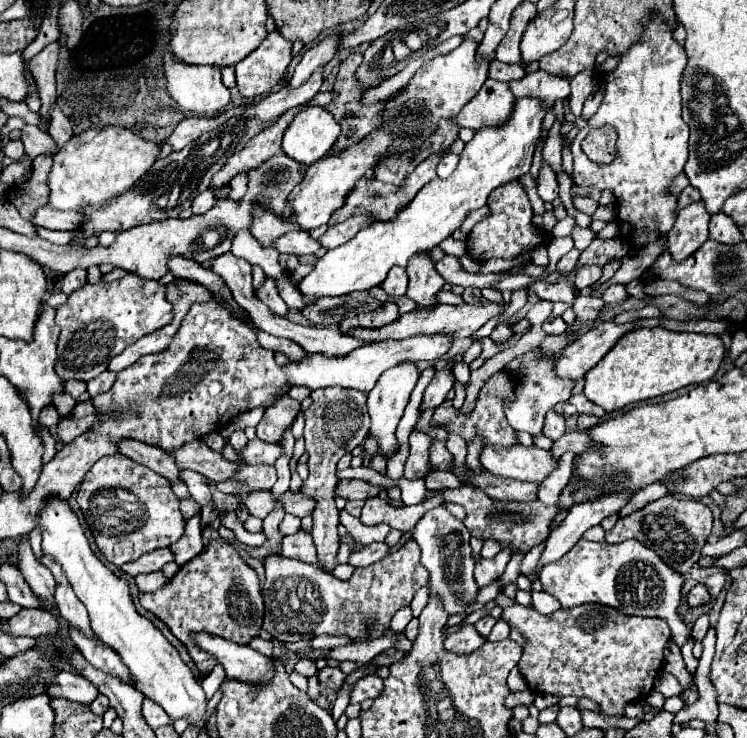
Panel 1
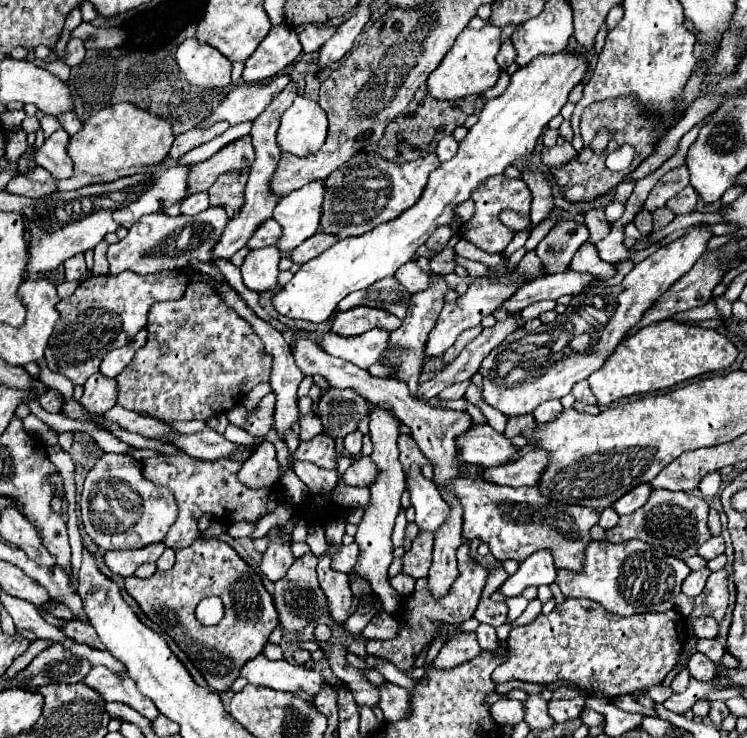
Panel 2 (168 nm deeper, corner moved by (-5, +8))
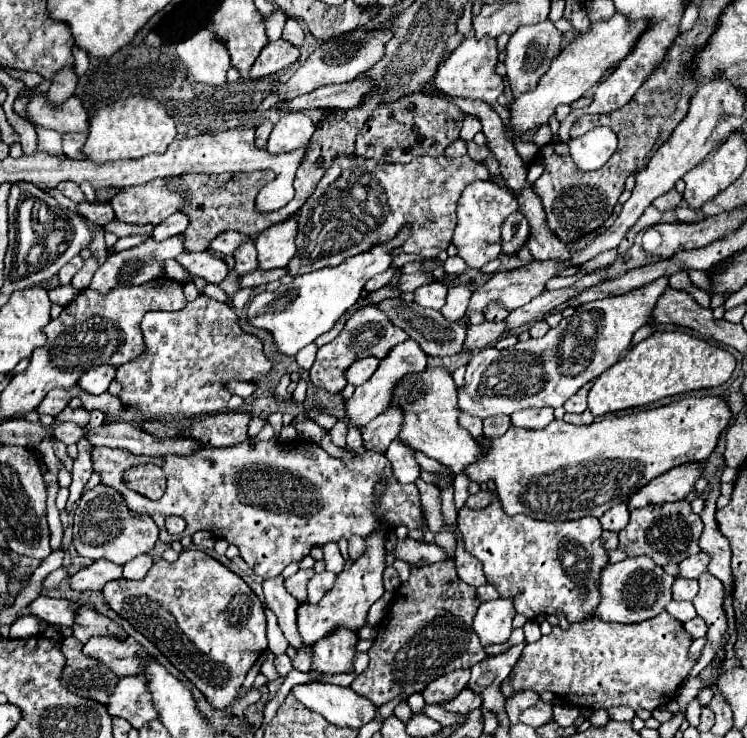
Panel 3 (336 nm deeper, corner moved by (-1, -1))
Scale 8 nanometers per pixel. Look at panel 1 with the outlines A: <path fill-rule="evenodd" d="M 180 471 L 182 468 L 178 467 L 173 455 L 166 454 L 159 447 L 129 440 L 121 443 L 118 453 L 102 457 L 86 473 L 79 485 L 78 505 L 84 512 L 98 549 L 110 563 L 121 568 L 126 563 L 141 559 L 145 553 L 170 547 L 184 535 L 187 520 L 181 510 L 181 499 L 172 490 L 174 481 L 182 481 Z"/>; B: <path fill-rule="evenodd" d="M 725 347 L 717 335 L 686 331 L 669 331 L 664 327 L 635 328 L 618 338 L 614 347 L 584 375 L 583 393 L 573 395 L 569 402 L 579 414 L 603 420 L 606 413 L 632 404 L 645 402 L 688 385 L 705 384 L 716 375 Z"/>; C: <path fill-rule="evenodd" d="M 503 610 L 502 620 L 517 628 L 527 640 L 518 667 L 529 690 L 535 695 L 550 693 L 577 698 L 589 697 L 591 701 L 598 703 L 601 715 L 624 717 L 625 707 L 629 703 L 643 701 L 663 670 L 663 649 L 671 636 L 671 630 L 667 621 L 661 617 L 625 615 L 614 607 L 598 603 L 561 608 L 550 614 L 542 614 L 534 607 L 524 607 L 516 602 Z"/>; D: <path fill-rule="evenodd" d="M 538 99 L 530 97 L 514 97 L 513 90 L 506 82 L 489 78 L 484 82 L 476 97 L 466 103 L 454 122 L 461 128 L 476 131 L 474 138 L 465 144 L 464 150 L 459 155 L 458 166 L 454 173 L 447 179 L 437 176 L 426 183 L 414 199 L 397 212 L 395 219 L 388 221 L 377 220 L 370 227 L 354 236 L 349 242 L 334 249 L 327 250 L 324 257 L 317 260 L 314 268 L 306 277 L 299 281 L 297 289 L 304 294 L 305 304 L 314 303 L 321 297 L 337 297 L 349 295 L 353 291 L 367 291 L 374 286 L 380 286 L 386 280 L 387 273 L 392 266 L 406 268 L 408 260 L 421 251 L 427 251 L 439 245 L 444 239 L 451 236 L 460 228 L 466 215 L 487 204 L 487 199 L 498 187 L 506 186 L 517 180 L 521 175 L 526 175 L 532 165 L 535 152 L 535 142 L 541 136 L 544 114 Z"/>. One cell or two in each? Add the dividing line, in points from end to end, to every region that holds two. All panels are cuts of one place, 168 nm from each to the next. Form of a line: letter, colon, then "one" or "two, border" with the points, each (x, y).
A: two, border (118, 452), (126, 454), (172, 482)
B: two, border (582, 394), (595, 403), (607, 412)
C: one
D: two, border (516, 98), (514, 111), (502, 124), (485, 126), (476, 131)

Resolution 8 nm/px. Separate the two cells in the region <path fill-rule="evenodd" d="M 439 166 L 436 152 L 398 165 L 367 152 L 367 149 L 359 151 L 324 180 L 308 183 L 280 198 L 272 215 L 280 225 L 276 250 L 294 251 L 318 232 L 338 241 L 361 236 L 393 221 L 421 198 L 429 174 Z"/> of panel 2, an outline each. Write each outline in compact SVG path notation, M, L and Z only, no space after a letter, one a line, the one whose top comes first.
M367 149L359 151L324 179L318 232L338 241L361 236L393 221L421 198L429 174L439 166L436 152L398 165L367 152Z
M324 180L308 183L280 198L272 215L272 219L280 225L276 250L294 251L318 233L323 196Z

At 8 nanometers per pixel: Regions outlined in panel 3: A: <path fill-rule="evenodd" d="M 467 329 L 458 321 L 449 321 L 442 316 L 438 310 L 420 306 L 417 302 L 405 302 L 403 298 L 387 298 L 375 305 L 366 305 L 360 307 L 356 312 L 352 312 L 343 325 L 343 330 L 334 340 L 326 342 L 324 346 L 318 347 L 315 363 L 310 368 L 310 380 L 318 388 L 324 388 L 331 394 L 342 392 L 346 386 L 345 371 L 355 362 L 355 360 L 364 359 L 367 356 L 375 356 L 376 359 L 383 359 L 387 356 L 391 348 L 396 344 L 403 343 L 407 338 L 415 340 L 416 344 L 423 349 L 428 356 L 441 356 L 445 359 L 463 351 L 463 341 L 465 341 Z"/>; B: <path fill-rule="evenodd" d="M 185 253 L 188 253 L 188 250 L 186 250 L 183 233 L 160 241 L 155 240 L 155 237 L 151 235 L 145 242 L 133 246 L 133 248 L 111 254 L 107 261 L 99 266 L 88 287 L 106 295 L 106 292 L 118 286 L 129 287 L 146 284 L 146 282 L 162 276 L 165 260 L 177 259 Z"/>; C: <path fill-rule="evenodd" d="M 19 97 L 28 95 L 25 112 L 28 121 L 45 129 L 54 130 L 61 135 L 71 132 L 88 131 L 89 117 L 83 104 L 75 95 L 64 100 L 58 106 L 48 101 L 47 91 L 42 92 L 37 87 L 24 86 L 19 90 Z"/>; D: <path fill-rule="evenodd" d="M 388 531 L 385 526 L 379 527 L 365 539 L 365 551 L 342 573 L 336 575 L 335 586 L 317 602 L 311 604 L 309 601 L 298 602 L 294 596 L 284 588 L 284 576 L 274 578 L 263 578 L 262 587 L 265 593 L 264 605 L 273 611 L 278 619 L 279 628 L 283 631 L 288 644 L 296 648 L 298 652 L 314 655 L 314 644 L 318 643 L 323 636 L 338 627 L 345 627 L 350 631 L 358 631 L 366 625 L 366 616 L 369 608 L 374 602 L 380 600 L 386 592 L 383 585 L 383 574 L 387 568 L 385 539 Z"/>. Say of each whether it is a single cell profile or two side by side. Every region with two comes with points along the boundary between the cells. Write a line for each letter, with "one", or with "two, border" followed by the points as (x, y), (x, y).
A: two, border (374, 305), (394, 325), (400, 327), (409, 336)
B: one
C: one
D: two, border (299, 602), (295, 617), (298, 633), (305, 642), (313, 645)

